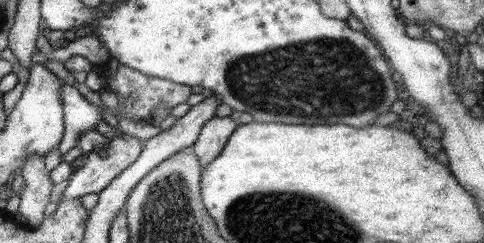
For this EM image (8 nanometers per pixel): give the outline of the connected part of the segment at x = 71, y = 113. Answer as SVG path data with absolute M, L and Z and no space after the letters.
M61 80L59 86L61 99L64 105L64 134L62 144L58 146L62 155L73 148L79 147L78 141L81 134L87 130L95 129L95 126L103 120L102 111L94 104L88 102L78 92L78 89Z

